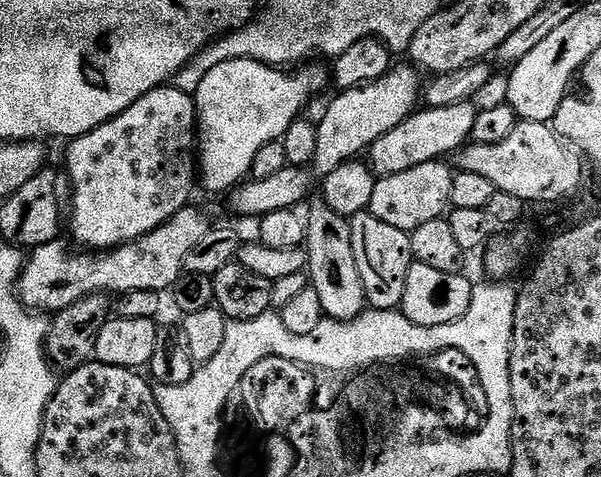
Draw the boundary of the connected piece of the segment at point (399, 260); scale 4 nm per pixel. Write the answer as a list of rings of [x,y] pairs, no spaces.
[[[365,210],[351,217],[354,258],[358,262],[358,274],[362,274],[364,299],[373,309],[390,311],[404,303],[406,278],[413,266],[412,237],[386,222],[378,222],[371,212]]]

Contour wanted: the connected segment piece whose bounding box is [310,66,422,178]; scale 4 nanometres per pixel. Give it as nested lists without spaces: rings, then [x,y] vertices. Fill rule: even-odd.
[[[393,67],[388,74],[360,89],[341,91],[334,96],[336,98],[317,123],[315,156],[310,169],[318,178],[334,174],[338,166],[363,155],[382,134],[400,125],[419,107],[422,96],[420,74],[415,67],[407,67]]]

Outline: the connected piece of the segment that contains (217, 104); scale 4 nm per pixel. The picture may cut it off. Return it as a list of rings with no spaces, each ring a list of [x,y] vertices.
[[[231,60],[222,62],[202,78],[202,86],[194,93],[198,125],[198,176],[212,192],[231,193],[251,173],[255,155],[268,143],[279,141],[296,120],[301,119],[304,107],[324,87],[329,87],[329,69],[312,64],[301,72],[279,72],[260,60]]]

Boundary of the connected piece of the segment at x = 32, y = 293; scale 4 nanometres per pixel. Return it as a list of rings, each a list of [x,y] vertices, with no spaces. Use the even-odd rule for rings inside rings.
[[[189,206],[158,226],[158,230],[123,244],[121,248],[104,250],[99,254],[76,250],[80,252],[68,256],[63,239],[44,244],[41,248],[31,249],[24,270],[20,273],[20,301],[25,308],[37,313],[55,314],[74,306],[74,302],[82,298],[97,294],[127,294],[132,291],[167,293],[185,275],[190,250],[194,250],[194,246],[206,238],[209,230],[207,218],[195,206]]]

